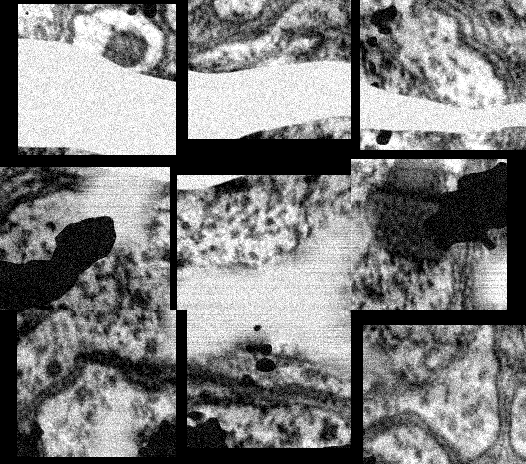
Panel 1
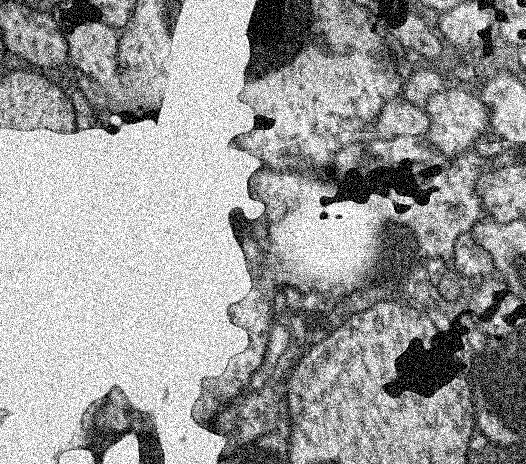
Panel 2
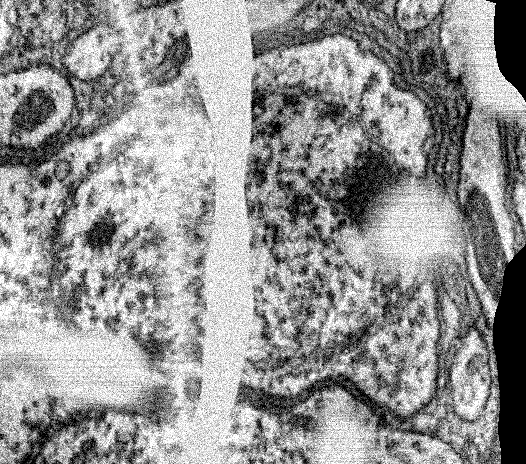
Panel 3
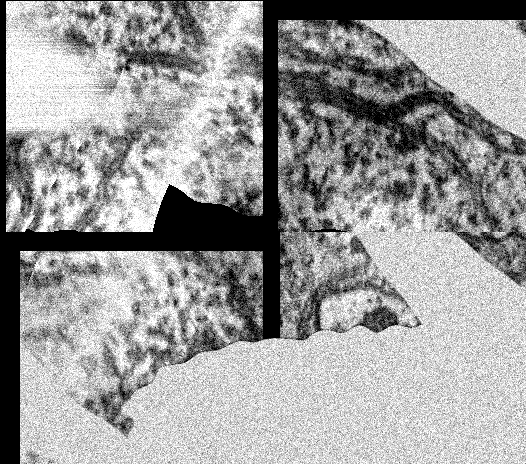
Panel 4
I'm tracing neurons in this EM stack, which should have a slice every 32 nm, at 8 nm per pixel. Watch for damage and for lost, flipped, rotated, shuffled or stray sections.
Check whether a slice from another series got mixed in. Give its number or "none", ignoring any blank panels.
2

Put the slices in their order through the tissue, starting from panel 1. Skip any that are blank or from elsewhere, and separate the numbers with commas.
1, 3, 4

